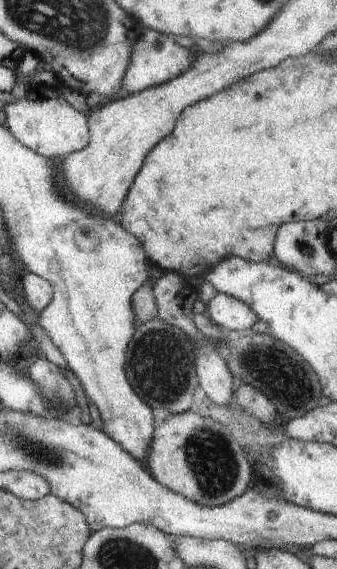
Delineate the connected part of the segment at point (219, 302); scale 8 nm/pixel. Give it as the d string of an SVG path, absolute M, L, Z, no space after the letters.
M223 293L216 294L206 304L205 314L218 328L240 334L249 333L252 326L259 321L258 316L248 306Z

